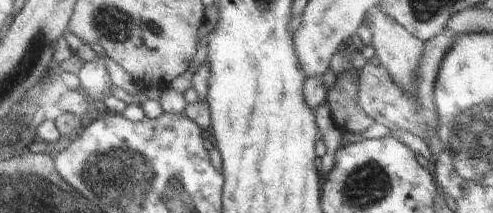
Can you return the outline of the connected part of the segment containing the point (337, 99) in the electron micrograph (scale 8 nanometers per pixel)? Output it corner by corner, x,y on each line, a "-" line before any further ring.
355,68
341,73
326,96
333,123
344,133
361,134
374,123
358,103
358,76

